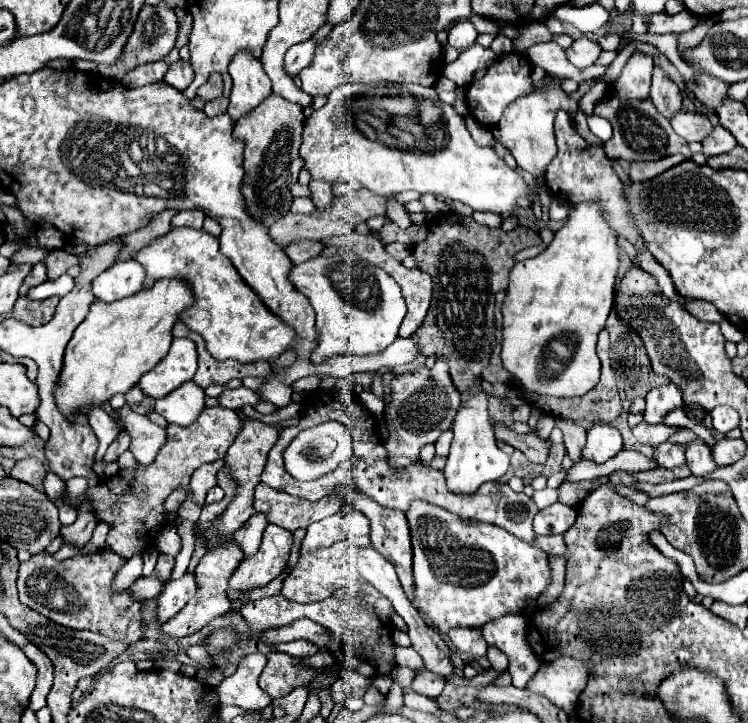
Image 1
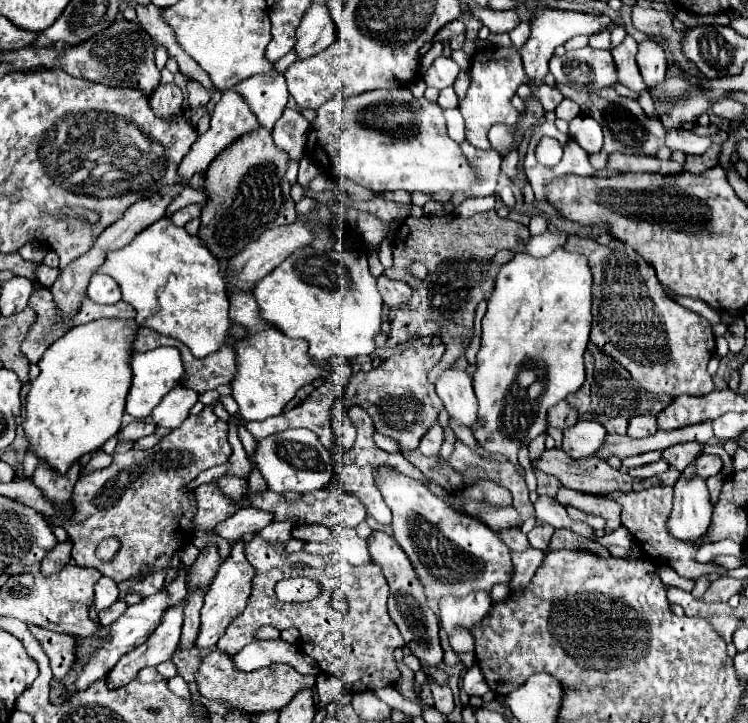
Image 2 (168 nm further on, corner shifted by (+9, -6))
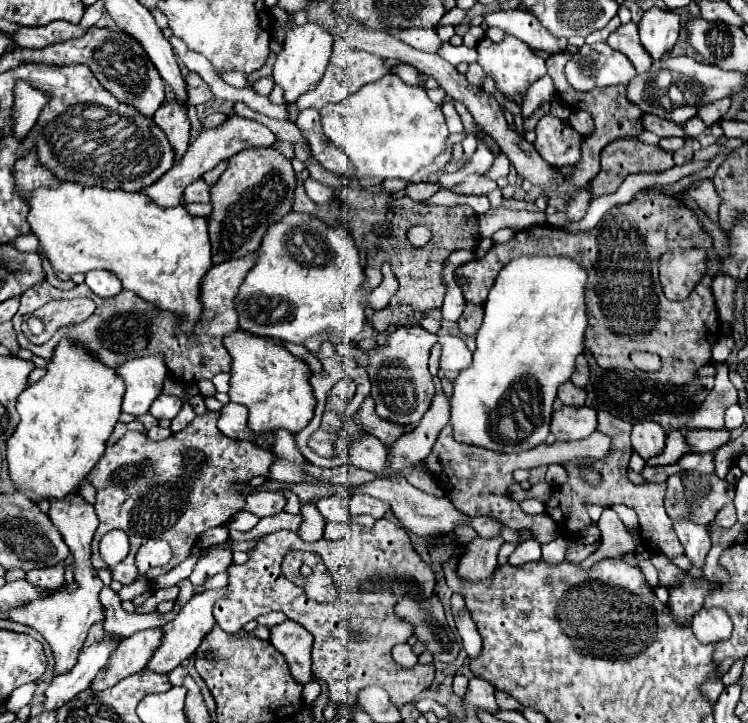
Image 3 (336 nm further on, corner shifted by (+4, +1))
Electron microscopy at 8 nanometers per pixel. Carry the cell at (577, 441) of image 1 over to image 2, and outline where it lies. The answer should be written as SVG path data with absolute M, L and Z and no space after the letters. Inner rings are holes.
M561 400L555 408L549 408L549 412L547 412L547 426L555 426L559 430L575 426L577 420L579 420L577 412L573 408L569 408L569 404L565 400Z

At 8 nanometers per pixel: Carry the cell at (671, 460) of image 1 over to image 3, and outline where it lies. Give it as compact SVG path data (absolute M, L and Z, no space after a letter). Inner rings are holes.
M692 429L692 431L686 431L686 441L690 443L692 451L698 451L698 453L712 453L716 451L718 447L726 445L728 441L732 439L730 431L728 429Z

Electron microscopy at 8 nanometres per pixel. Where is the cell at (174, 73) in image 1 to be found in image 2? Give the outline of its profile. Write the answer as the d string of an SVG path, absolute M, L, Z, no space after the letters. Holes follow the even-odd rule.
M175 82L159 84L159 88L155 88L155 92L151 94L151 106L155 114L161 118L175 116L175 112L181 110L181 104L183 104L183 94Z

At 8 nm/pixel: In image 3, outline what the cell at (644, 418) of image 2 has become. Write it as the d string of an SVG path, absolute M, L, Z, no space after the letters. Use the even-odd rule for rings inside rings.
M642 421L632 427L632 449L644 461L660 455L664 451L664 443L666 443L666 431L654 421Z

